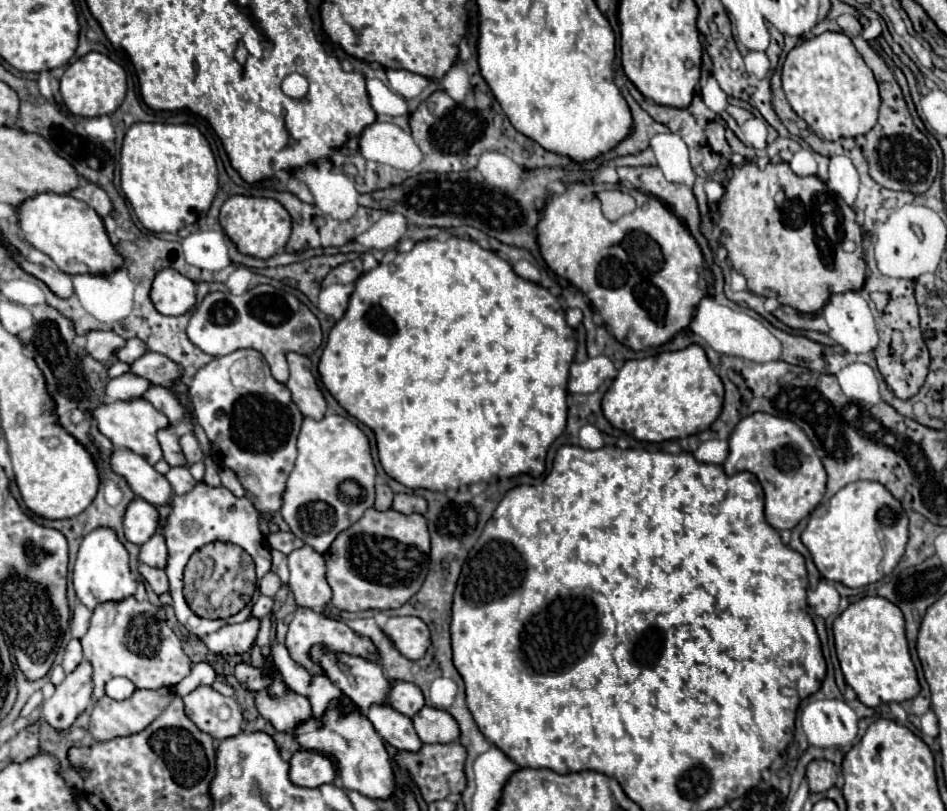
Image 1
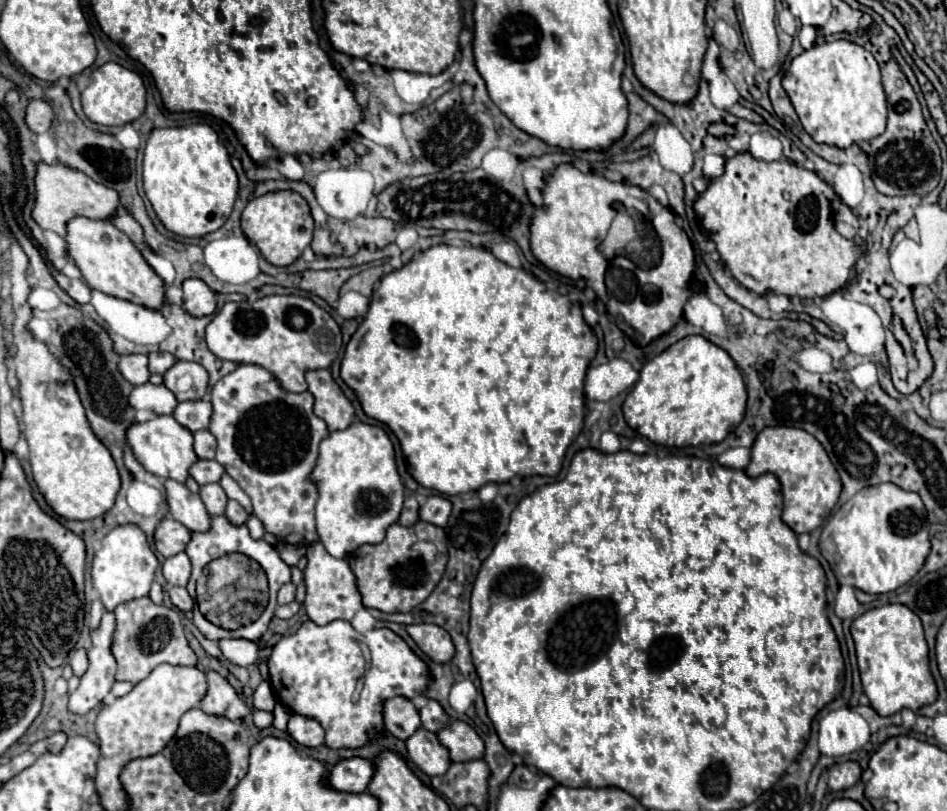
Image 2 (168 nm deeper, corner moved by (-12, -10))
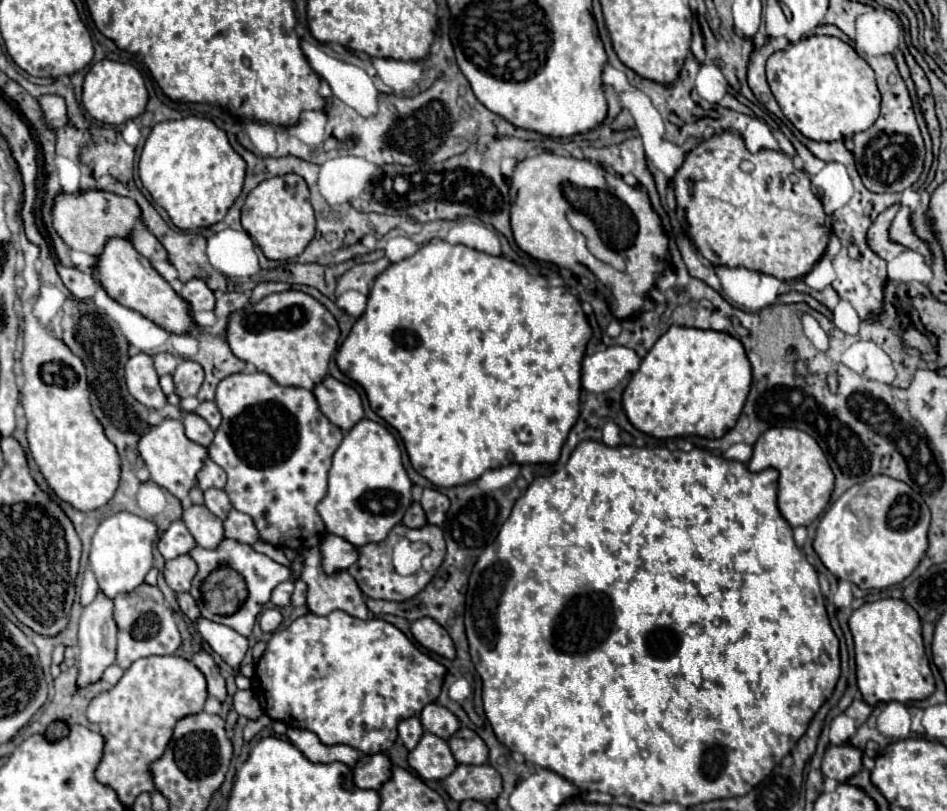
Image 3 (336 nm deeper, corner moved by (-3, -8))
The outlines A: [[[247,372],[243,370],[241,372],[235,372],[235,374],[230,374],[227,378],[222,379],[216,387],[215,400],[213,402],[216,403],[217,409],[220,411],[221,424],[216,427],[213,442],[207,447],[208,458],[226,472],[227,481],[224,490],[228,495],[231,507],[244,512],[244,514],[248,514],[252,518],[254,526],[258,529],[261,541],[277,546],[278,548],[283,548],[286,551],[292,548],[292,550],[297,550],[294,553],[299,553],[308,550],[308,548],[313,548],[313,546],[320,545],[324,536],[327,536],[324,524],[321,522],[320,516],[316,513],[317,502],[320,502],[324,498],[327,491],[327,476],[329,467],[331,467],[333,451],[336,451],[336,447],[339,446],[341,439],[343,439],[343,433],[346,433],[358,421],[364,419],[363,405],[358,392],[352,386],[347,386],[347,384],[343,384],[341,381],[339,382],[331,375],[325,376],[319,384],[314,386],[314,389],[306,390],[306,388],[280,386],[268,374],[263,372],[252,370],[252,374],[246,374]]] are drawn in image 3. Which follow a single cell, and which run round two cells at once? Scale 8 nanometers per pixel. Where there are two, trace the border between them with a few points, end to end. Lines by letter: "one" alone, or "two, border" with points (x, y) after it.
A: two, border (311, 390), (319, 411), (342, 433)

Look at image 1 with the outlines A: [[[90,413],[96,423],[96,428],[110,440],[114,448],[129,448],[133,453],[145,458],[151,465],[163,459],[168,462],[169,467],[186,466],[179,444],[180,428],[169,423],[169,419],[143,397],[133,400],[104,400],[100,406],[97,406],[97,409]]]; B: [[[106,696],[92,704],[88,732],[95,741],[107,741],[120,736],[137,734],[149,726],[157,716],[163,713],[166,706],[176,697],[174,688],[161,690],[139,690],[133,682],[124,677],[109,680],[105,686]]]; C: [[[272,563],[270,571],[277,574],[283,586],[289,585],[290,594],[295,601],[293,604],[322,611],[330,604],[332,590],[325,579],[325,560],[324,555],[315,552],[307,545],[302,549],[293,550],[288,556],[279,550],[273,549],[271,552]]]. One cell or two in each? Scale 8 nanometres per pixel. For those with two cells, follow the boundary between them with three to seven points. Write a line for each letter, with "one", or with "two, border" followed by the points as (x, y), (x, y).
A: two, border (169, 425), (162, 427), (156, 433), (156, 440), (160, 445), (162, 458)
B: two, border (135, 688), (128, 698), (122, 700), (113, 699), (106, 695)
C: two, border (288, 556), (288, 570), (288, 583)

